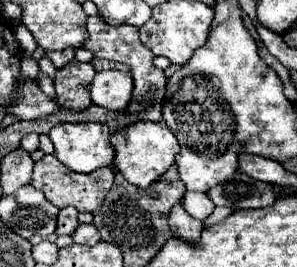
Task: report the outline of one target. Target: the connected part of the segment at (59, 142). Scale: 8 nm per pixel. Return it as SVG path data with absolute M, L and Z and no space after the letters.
M100 122L56 124L50 130L50 140L54 142L56 158L74 172L88 174L114 160L110 130Z

